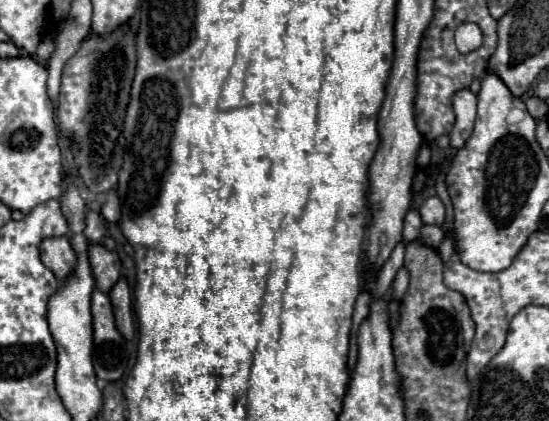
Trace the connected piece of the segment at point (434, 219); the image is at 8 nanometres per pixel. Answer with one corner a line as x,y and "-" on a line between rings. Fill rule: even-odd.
434,195
434,197
426,197
420,205
420,215
422,215
422,223
426,225
438,225
442,227
444,217
446,217
446,209
444,203

